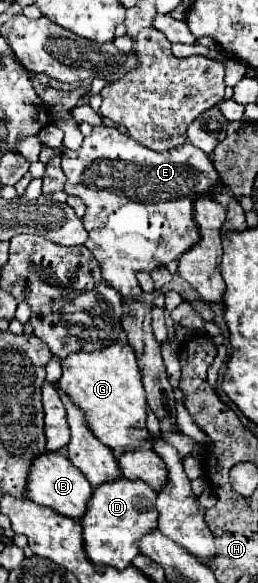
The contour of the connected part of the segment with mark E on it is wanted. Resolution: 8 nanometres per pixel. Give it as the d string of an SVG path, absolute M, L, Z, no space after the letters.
M106 126L92 128L92 134L84 138L80 150L74 152L64 148L62 170L66 174L64 192L70 196L80 196L86 202L86 214L82 222L90 236L84 246L98 260L102 278L112 284L124 298L138 298L142 294L136 272L150 274L158 266L166 266L168 262L178 260L194 244L198 244L200 232L194 222L194 202L200 196L206 196L218 182L218 172L212 158L200 148L194 148L186 142L166 152L154 152L132 140L128 134Z

